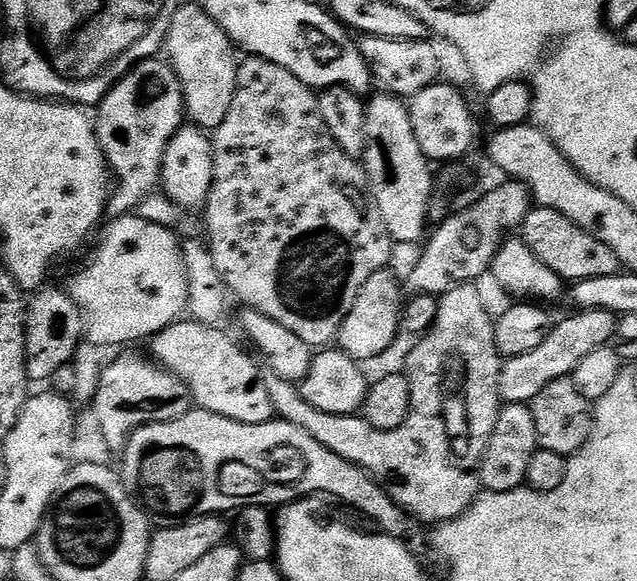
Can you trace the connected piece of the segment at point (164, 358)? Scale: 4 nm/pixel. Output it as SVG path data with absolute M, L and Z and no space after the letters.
M192 318L180 319L151 337L150 355L156 364L183 381L198 407L246 424L269 422L275 411L273 402L269 402L269 390L265 390L263 385L256 357L221 329L219 326L199 324Z

